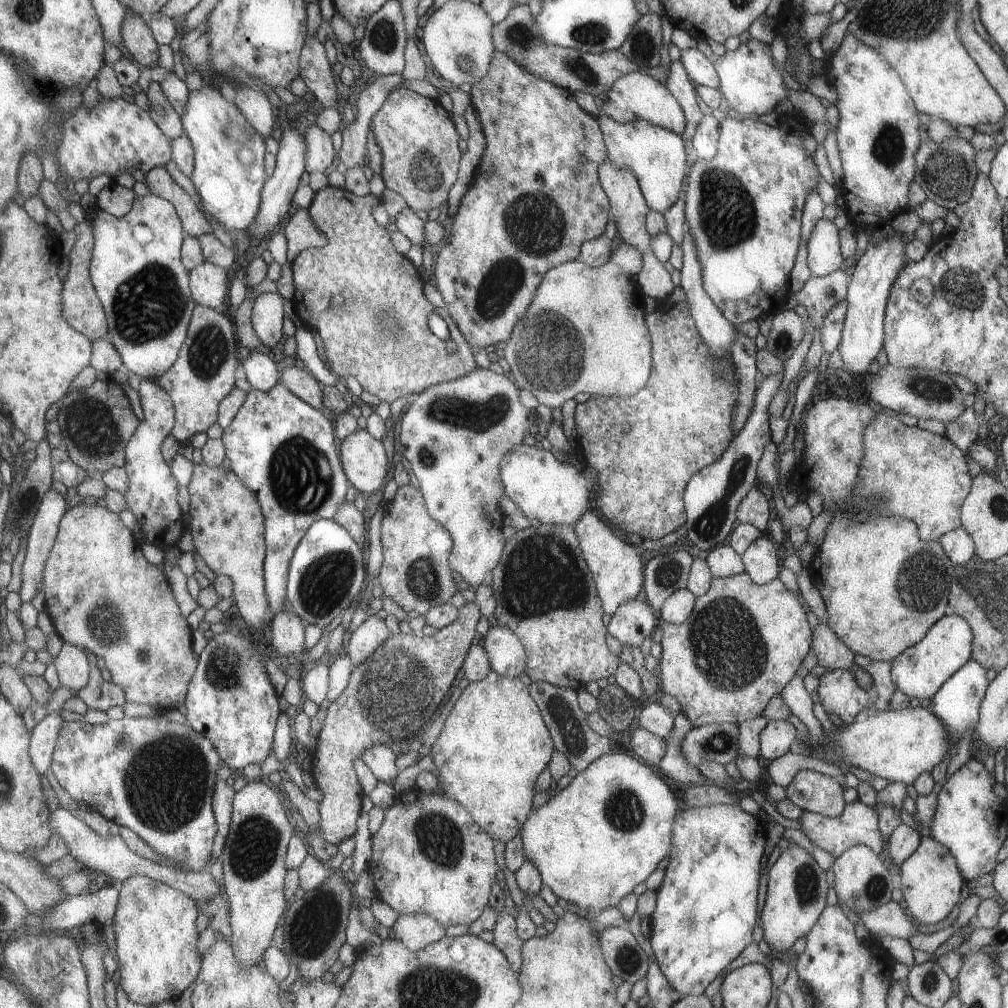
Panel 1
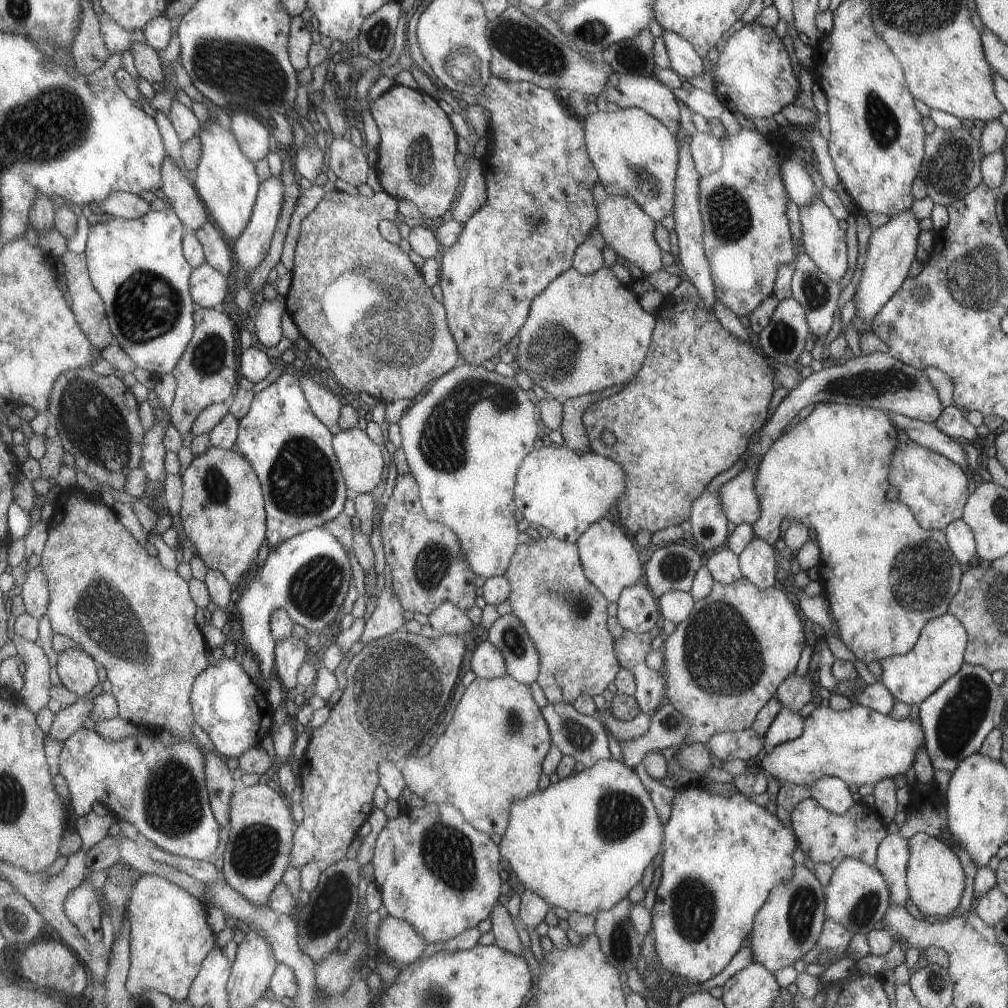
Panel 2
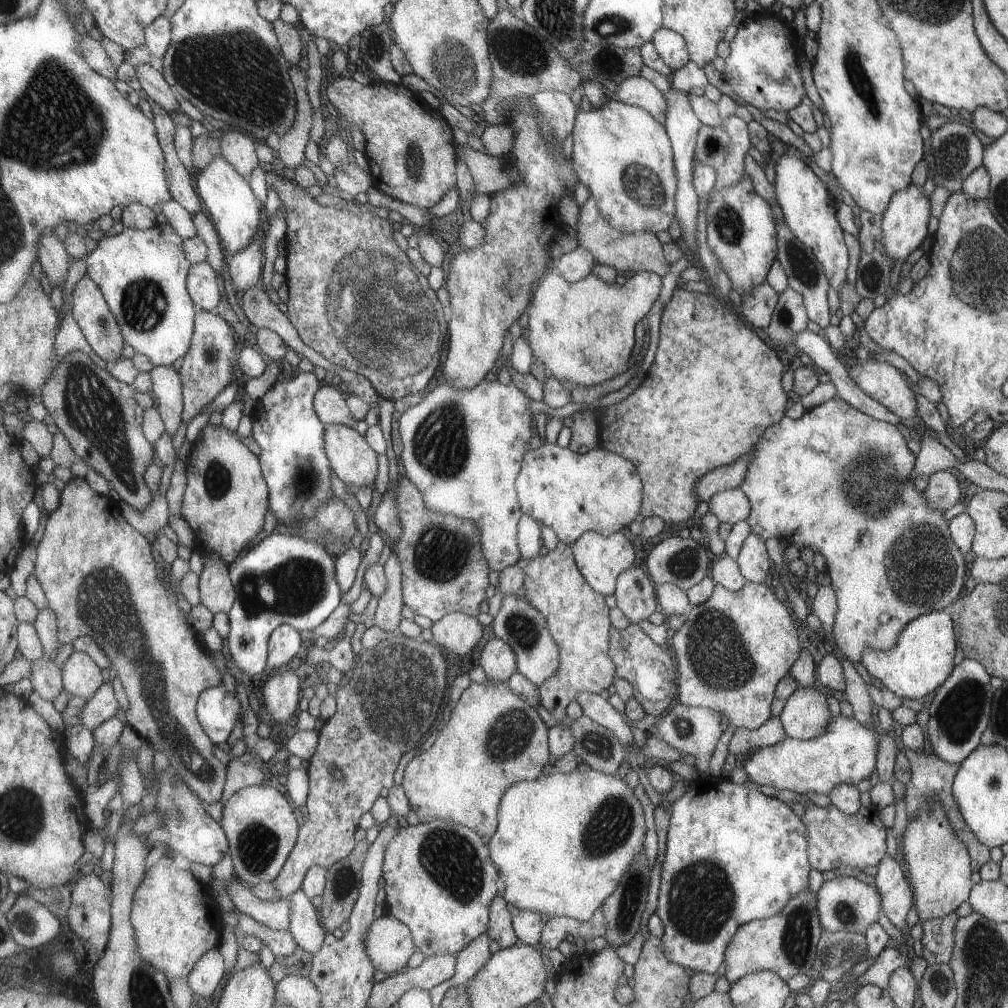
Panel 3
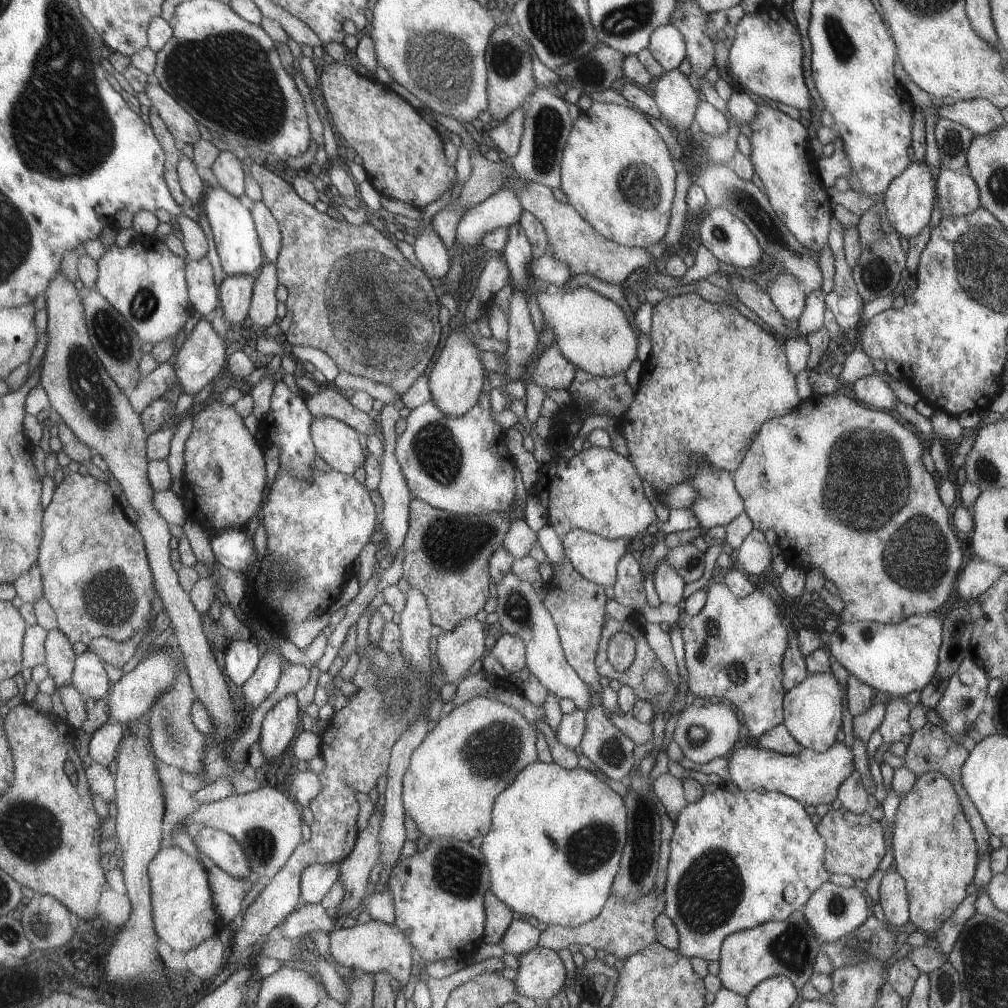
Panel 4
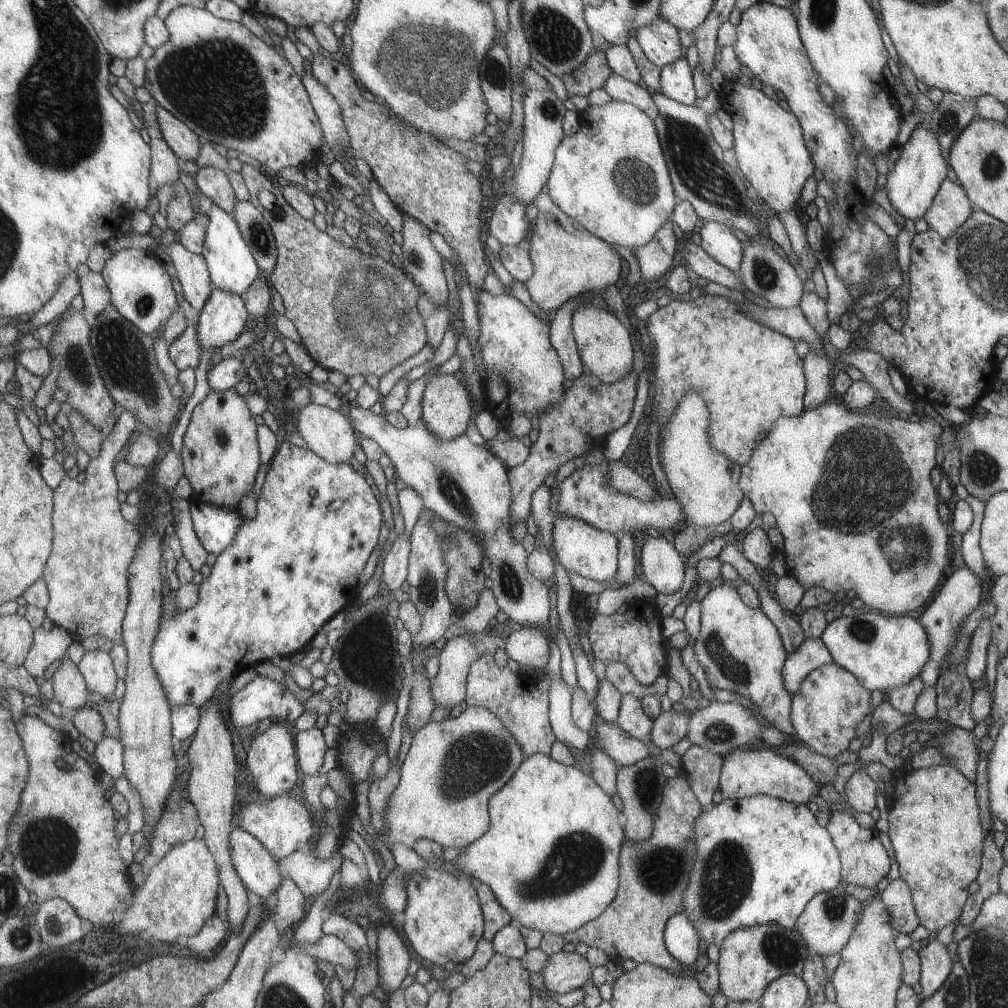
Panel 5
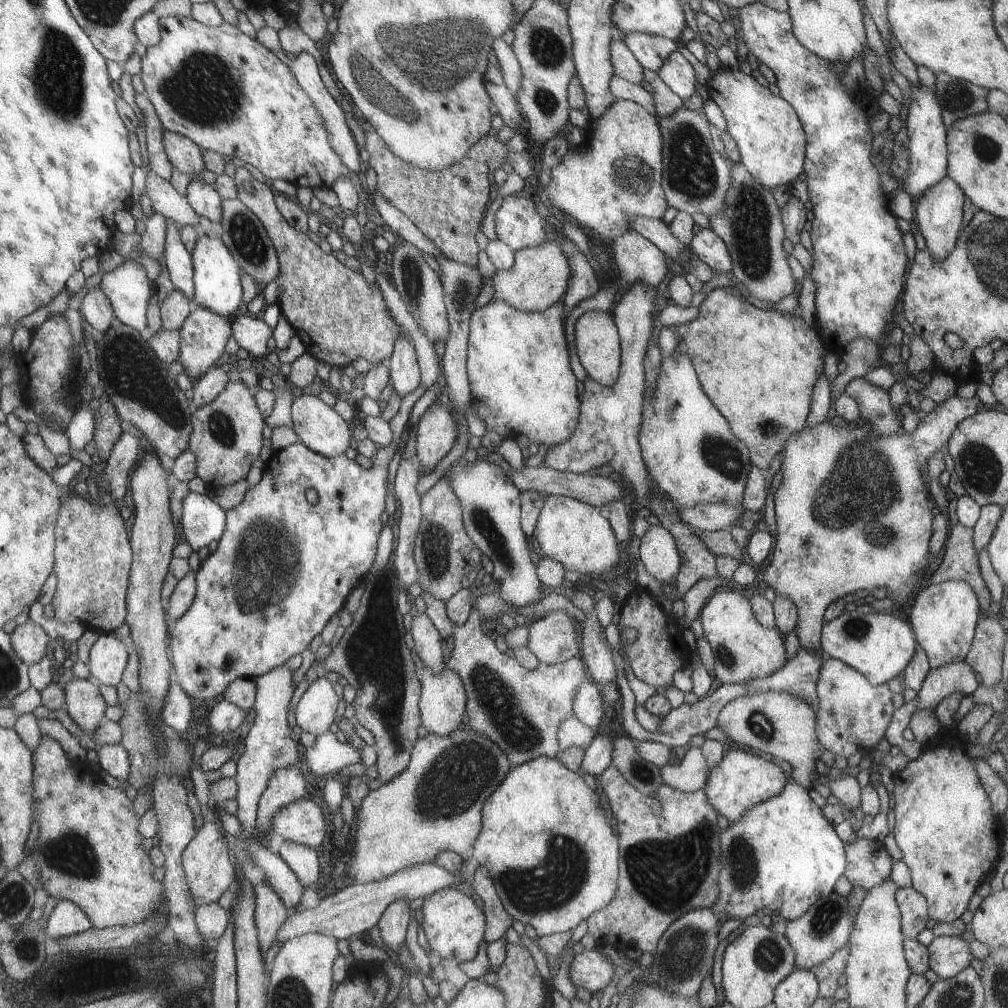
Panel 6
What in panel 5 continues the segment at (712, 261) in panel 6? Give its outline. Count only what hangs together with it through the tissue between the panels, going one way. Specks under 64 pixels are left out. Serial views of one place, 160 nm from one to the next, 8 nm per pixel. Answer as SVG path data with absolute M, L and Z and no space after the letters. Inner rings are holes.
M706 221L698 226L699 246L715 262L738 274L742 257L742 242L737 240L728 227L715 221Z

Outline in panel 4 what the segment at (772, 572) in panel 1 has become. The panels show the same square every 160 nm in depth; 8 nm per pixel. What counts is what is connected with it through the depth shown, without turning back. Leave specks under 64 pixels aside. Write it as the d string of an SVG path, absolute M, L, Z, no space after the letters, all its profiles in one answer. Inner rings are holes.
M751 529L736 550L738 567L752 579L771 564L770 547L761 531Z

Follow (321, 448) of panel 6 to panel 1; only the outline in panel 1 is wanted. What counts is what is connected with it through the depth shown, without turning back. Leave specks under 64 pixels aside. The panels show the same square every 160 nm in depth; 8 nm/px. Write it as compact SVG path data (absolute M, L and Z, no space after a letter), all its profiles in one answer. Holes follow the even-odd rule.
M367 429L342 440L340 452L346 476L359 492L370 494L385 486L389 456L383 442Z

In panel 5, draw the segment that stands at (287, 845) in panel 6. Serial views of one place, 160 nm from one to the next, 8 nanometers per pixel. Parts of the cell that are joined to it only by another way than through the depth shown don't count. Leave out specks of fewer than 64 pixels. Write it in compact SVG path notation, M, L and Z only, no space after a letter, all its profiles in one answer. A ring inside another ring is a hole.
M301 849L278 859L279 872L290 878L307 898L313 899L329 888L333 874L344 860L339 852L324 860Z

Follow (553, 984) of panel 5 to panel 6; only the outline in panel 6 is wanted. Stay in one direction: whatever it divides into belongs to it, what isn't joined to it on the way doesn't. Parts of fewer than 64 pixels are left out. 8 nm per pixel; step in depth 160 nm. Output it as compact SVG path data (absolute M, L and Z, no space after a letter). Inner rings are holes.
M584 949L571 962L569 976L575 988L581 986L590 993L601 992L609 984L614 968L611 959L602 955L599 950Z

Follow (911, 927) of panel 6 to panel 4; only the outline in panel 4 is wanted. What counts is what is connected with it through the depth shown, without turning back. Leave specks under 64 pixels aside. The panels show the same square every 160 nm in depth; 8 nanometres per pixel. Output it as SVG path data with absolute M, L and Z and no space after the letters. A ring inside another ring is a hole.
M887 870L881 877L878 896L882 914L891 926L903 926L910 920L907 887L896 870Z

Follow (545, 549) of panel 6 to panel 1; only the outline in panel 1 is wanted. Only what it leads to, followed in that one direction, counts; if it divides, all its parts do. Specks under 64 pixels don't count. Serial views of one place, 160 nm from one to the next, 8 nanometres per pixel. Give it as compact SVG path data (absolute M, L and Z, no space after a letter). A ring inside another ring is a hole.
M591 510L583 512L573 522L572 528L588 570L596 582L596 594L603 604L603 610L605 614L612 615L621 602L633 600L641 594L641 558L633 546L619 540Z

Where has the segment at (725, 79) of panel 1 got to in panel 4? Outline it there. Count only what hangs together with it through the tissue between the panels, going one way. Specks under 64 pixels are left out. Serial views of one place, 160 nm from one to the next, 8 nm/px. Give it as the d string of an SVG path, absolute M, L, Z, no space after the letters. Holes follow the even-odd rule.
M760 6L754 12L745 13L734 28L735 35L728 49L727 71L731 88L751 92L773 102L787 104L791 108L809 109L811 98L803 84L801 70L801 38L795 32L787 32L777 20L771 18L769 10Z

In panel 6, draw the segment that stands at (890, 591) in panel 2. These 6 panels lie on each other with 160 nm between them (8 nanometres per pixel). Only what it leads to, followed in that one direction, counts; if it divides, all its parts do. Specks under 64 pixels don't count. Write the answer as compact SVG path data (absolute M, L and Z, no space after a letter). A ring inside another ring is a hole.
M953 395L936 403L931 412L918 420L911 434L901 430L879 436L867 422L844 423L835 428L823 421L814 428L804 427L788 438L780 464L783 473L774 491L775 546L763 578L775 594L788 598L795 605L797 620L794 631L801 647L812 653L820 650L820 633L824 624L821 613L842 594L859 588L889 588L889 598L899 604L911 596L931 562L927 546L932 516L923 490L921 470L927 458L945 449L948 438L961 420L979 407L981 403L976 396L963 399Z

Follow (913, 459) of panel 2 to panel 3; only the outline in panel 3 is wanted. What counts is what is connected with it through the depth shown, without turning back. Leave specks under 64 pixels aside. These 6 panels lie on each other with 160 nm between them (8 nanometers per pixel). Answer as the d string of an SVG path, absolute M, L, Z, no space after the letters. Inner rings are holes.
M937 471L928 476L926 488L921 494L930 509L939 509L943 513L958 502L959 480L950 471Z

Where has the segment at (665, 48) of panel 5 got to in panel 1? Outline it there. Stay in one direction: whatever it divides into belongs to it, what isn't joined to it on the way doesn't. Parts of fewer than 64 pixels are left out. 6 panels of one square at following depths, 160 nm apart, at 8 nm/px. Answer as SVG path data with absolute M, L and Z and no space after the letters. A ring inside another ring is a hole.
M693 48L680 52L679 60L691 82L708 88L718 88L720 79L717 76L716 67L713 66L713 59L705 57L700 50Z

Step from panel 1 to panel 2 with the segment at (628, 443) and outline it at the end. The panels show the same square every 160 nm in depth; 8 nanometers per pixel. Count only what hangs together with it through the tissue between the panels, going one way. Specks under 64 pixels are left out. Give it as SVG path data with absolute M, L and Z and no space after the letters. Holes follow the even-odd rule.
M681 278L679 285L671 293L663 296L661 303L653 314L655 325L652 330L653 334L651 334L651 344L649 344L645 362L643 362L641 370L635 374L633 382L629 382L617 394L595 400L595 402L591 403L584 410L581 417L584 429L586 430L586 437L590 442L590 450L605 458L613 459L616 463L621 462L620 465L624 470L629 472L629 476L626 476L626 492L618 499L618 504L615 508L619 513L619 524L631 536L638 530L649 530L653 534L656 530L667 528L667 526L677 526L684 520L687 521L691 514L693 502L704 492L704 488L709 481L715 475L723 472L723 470L727 470L738 460L748 445L747 440L749 440L749 436L753 435L757 428L767 420L767 414L769 414L769 398L773 394L774 376L771 376L771 370L769 370L765 358L759 356L755 352L755 348L751 344L747 344L747 341L740 342L733 333L725 329L725 326L717 320L712 312L706 311L696 288L687 278ZM605 430L611 432L615 437L615 443L612 446L605 446L599 438L599 434Z

